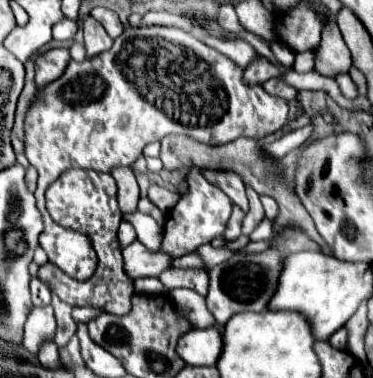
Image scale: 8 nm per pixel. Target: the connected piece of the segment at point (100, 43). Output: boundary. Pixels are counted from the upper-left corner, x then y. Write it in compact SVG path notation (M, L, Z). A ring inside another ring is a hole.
M82 17L84 21L84 41L86 41L86 57L94 57L112 47L114 39L106 33L106 29L92 17Z

